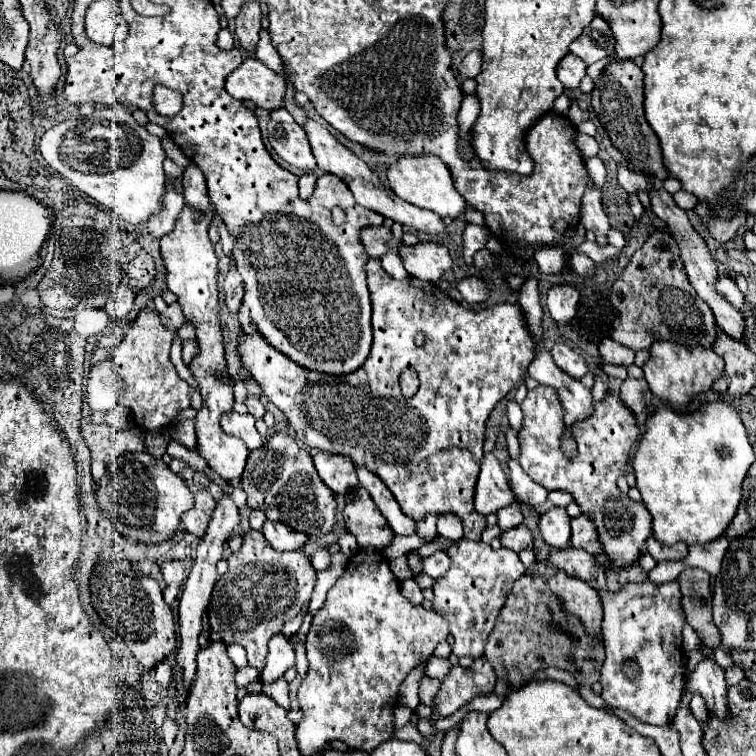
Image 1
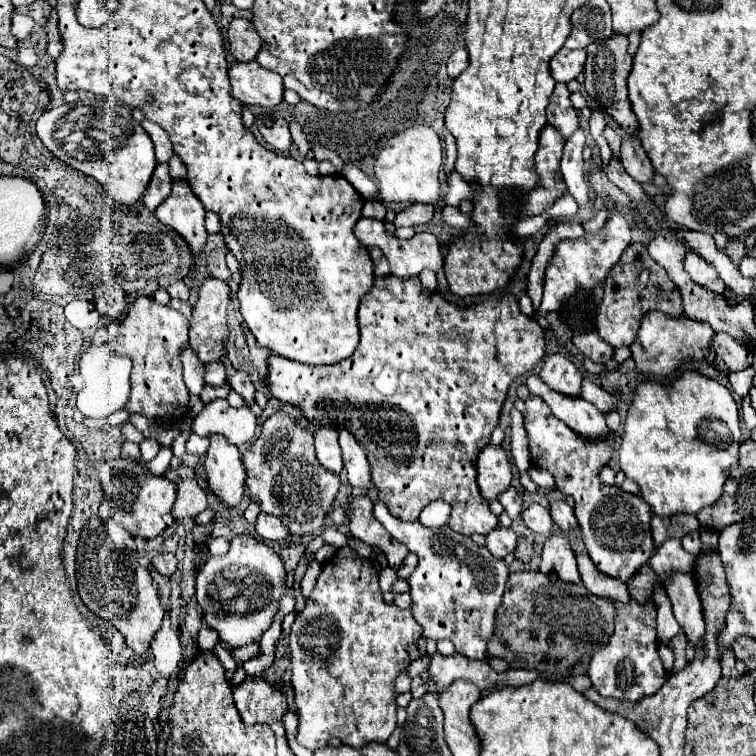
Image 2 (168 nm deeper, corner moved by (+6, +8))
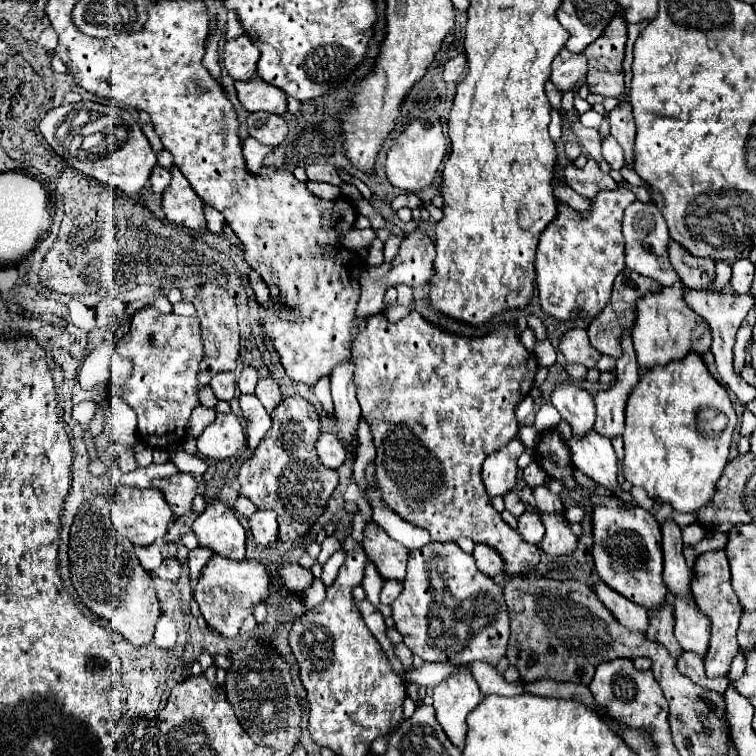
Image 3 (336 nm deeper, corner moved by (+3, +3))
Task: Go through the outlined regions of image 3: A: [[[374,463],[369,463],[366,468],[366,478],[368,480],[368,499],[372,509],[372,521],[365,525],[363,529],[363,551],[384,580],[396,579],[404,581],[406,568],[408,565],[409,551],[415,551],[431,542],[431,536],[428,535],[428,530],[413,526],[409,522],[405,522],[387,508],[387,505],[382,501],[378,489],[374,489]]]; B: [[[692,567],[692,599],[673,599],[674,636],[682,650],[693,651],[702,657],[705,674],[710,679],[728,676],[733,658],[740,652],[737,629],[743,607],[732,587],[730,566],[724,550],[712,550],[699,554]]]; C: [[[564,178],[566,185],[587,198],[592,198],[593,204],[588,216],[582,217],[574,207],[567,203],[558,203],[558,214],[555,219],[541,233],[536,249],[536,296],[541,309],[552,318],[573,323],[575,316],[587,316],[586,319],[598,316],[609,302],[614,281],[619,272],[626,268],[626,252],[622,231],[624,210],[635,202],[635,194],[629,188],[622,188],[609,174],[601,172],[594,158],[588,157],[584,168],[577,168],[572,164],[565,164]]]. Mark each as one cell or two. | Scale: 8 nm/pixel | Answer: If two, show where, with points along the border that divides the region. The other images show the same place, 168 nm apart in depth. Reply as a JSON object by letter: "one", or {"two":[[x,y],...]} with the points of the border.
{"A":{"two":[[372,521],[393,539],[410,550]]},"B":{"two":[[693,598],[696,606],[709,623],[709,639],[704,657]]},"C":{"two":[[620,187],[603,189],[592,199]]}}

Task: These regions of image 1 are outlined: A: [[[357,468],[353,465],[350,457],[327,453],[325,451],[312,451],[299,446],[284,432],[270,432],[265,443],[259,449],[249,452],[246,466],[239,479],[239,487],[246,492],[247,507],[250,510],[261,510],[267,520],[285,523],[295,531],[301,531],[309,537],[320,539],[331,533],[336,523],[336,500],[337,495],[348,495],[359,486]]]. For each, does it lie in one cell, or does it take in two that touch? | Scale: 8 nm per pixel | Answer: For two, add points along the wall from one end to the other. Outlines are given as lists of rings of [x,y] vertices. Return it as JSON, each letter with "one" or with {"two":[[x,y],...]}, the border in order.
{"A":{"two":[[313,453],[313,467],[323,484],[334,496]]}}

